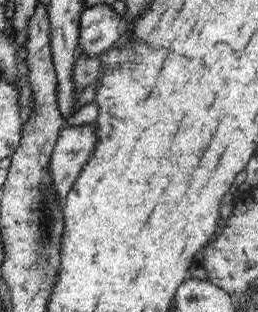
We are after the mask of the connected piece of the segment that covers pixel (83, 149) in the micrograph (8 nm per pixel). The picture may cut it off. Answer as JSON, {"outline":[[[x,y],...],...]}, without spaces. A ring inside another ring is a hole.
{"outline":[[[94,123],[66,126],[60,130],[53,147],[50,172],[58,200],[63,202],[97,144]]]}

